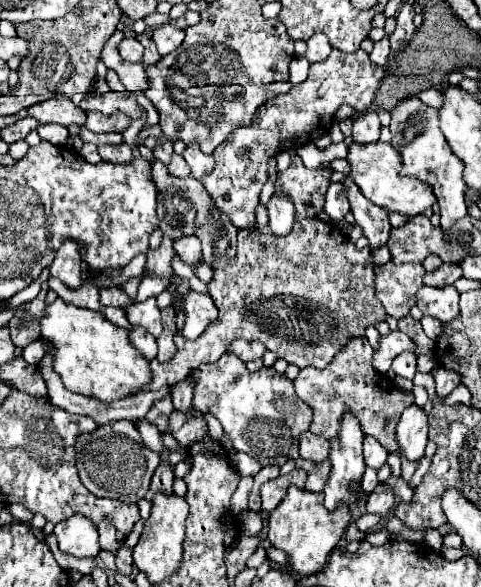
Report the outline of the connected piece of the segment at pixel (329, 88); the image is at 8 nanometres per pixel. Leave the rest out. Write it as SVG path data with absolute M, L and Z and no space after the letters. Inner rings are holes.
M332 49L326 61L310 65L310 73L304 83L294 85L286 95L266 101L254 115L250 127L234 129L212 153L216 159L214 171L202 179L202 185L208 189L212 199L218 201L218 207L222 207L228 215L230 223L238 229L255 224L262 185L268 181L268 159L276 157L282 149L314 141L328 133L334 123L334 113L344 103L352 105L358 113L368 111L382 83L382 75L386 75L386 71L372 65L364 49L354 53Z

